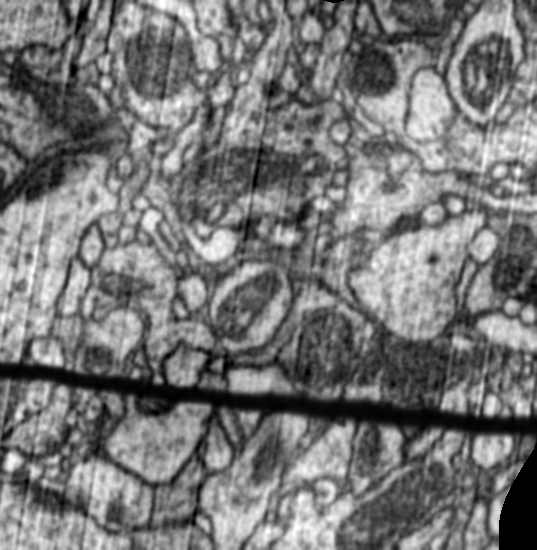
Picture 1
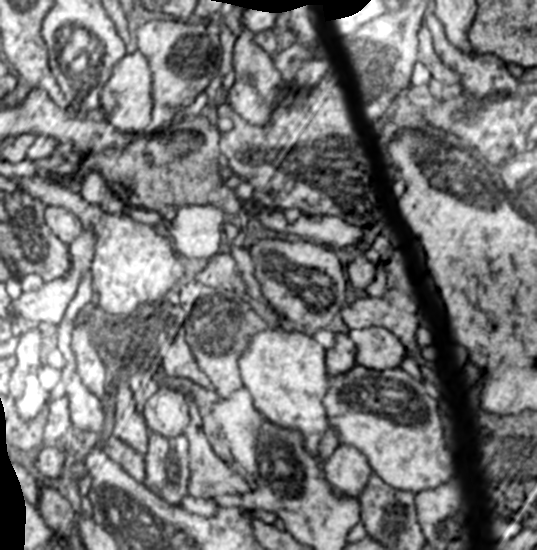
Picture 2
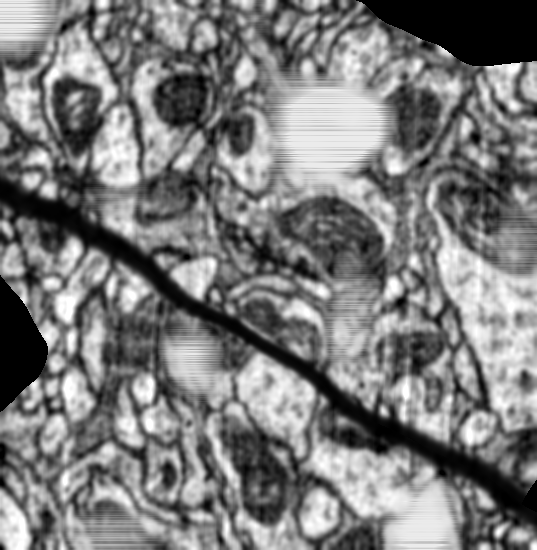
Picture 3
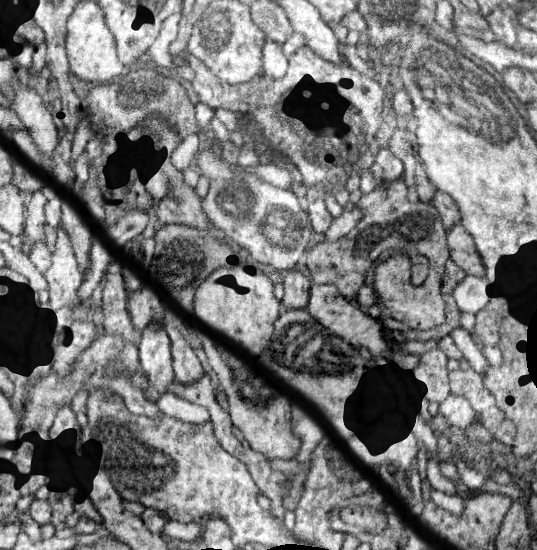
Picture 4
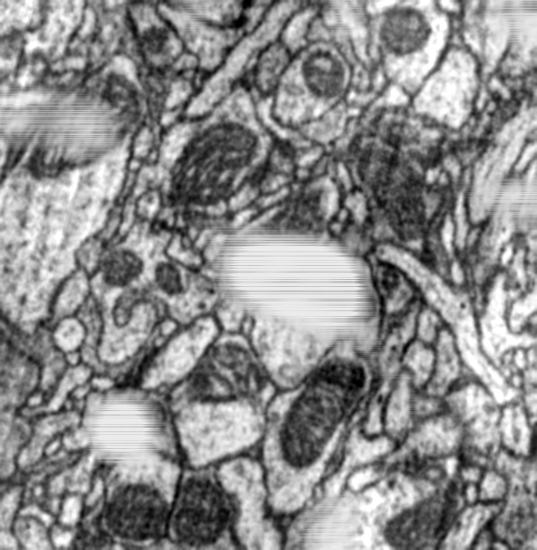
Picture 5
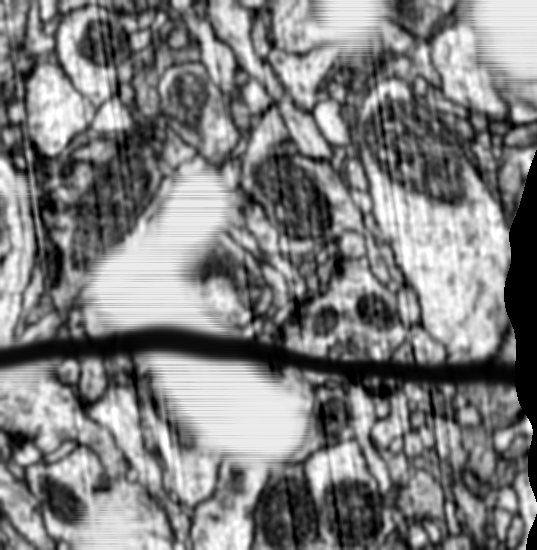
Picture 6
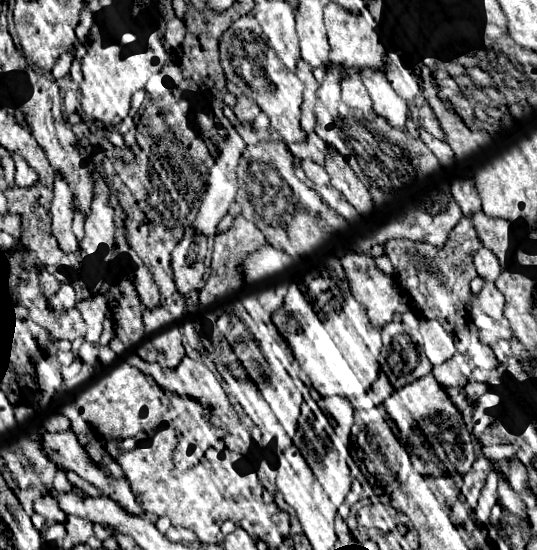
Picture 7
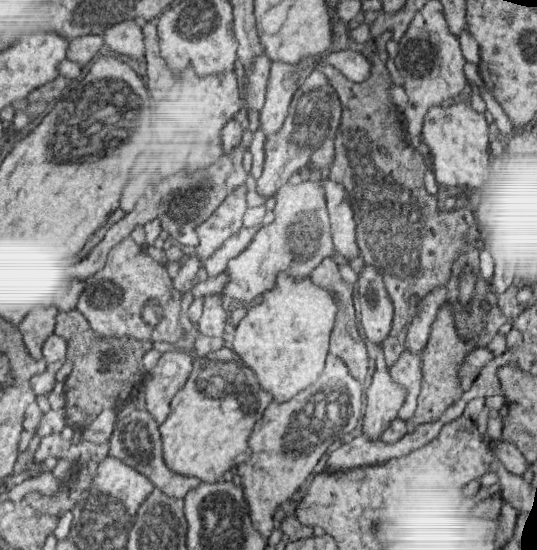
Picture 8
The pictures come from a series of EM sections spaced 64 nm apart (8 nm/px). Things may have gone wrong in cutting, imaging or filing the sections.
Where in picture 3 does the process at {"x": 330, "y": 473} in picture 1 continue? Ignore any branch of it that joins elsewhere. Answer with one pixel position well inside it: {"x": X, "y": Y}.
{"x": 199, "y": 488}

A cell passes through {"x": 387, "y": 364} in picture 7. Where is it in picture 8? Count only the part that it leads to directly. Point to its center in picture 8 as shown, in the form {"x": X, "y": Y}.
{"x": 137, "y": 442}

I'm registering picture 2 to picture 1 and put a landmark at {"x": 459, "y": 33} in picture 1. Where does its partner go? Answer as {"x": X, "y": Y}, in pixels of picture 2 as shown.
{"x": 111, "y": 14}

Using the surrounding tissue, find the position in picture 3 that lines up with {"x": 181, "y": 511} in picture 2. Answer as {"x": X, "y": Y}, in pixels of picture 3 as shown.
{"x": 171, "y": 527}

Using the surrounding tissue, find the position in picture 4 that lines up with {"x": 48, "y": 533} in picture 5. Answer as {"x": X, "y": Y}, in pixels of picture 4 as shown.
{"x": 472, "y": 510}

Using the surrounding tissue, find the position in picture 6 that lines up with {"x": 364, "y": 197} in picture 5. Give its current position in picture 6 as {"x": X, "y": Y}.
{"x": 136, "y": 226}

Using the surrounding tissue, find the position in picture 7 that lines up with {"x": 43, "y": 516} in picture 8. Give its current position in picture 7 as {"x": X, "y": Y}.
{"x": 496, "y": 437}

